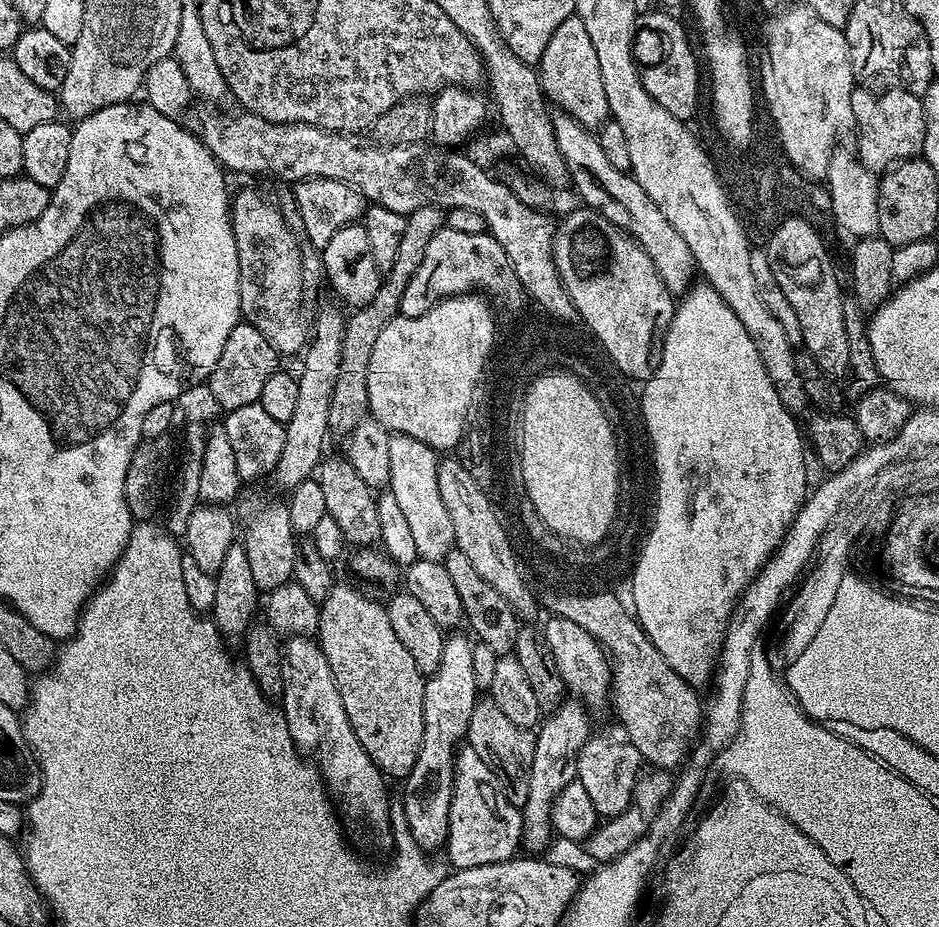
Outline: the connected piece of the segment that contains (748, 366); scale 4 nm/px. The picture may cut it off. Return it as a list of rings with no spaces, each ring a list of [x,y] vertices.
[[[700,282],[695,286],[689,287],[688,291],[683,293],[682,299],[676,304],[676,312],[672,315],[672,321],[668,327],[668,332],[664,335],[664,349],[662,350],[662,358],[660,364],[656,367],[656,373],[643,385],[644,393],[639,393],[640,414],[643,421],[643,427],[646,429],[647,439],[652,439],[650,446],[650,456],[660,456],[660,512],[656,516],[656,528],[652,533],[652,537],[646,542],[646,550],[644,552],[644,560],[638,562],[638,568],[630,574],[632,580],[632,600],[631,607],[634,609],[636,620],[642,626],[642,630],[650,638],[650,642],[654,642],[654,646],[658,646],[658,654],[662,654],[662,658],[666,658],[666,662],[670,662],[670,666],[674,666],[674,670],[682,677],[684,681],[691,684],[693,688],[703,689],[704,683],[711,681],[714,676],[714,669],[718,664],[718,656],[720,649],[724,646],[724,638],[728,630],[728,621],[734,615],[733,605],[737,603],[736,599],[747,590],[760,575],[765,564],[771,560],[772,555],[776,553],[777,548],[784,542],[785,536],[788,535],[788,528],[795,521],[795,516],[804,505],[804,501],[810,495],[810,484],[808,486],[808,464],[804,461],[804,444],[806,448],[806,440],[802,435],[802,428],[796,425],[797,417],[788,411],[788,407],[782,402],[782,398],[778,398],[778,390],[774,390],[774,382],[770,382],[770,374],[766,374],[766,366],[762,366],[762,358],[758,358],[758,346],[754,346],[754,338],[750,338],[750,334],[746,334],[746,326],[742,326],[742,322],[738,322],[738,318],[734,314],[734,310],[730,310],[730,306],[724,304],[724,299],[707,282]]]

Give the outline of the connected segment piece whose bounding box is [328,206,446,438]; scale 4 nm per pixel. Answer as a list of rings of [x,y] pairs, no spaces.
[[[422,206],[418,210],[408,213],[406,230],[398,238],[398,255],[394,258],[394,266],[383,273],[378,291],[374,299],[366,302],[366,306],[355,309],[345,319],[342,334],[342,363],[338,366],[338,378],[334,382],[334,398],[330,398],[330,422],[328,431],[333,437],[346,438],[369,415],[368,411],[368,375],[370,374],[370,354],[374,354],[374,345],[382,335],[382,330],[392,319],[400,315],[402,294],[406,294],[406,286],[410,286],[410,278],[418,270],[426,255],[426,246],[430,238],[438,234],[438,230],[445,227],[446,216],[441,209],[432,206]]]

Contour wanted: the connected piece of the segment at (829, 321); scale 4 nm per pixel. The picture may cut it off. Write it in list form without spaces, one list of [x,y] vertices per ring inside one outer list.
[[[790,216],[782,221],[766,242],[766,251],[770,258],[770,270],[774,270],[774,278],[778,278],[778,286],[782,286],[786,298],[790,298],[790,306],[794,306],[794,314],[798,314],[798,322],[802,325],[803,351],[814,354],[814,359],[826,374],[840,378],[847,373],[850,362],[850,346],[846,342],[846,322],[844,321],[845,293],[840,293],[840,280],[836,277],[836,268],[832,265],[832,256],[824,245],[821,233],[812,224],[806,223],[798,216]]]

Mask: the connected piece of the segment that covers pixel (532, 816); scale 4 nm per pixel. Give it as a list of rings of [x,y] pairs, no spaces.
[[[575,698],[565,699],[555,705],[552,712],[541,719],[535,729],[536,745],[534,746],[534,762],[530,766],[530,794],[526,798],[522,809],[524,818],[524,835],[522,844],[529,853],[539,853],[539,848],[548,844],[548,839],[553,839],[554,829],[552,827],[552,803],[554,798],[562,790],[562,786],[568,786],[570,782],[577,779],[576,763],[579,751],[590,735],[588,728],[589,709]]]

